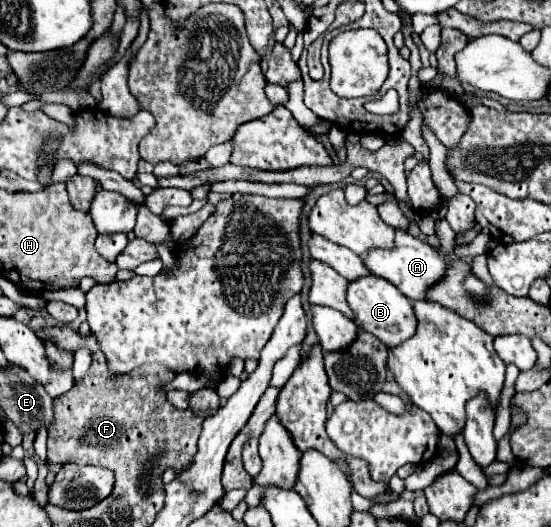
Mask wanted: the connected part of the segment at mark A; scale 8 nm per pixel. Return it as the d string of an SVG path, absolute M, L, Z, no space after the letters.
M397 229L397 237L395 237L395 249L391 249L391 251L381 251L381 249L369 251L365 265L373 275L393 283L411 301L423 301L425 293L435 283L439 283L447 271L447 263L441 259L437 249L433 249L429 243L425 243L425 241L405 233L405 231L399 231L399 229Z

